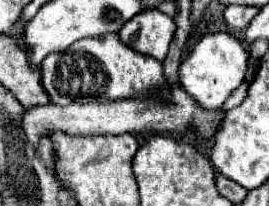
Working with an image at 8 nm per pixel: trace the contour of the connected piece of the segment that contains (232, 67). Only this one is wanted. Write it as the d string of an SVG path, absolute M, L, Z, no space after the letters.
M227 32L205 34L191 54L179 64L179 82L187 94L191 94L203 108L215 110L221 108L229 94L243 82L247 70L247 50L239 40L229 36Z

